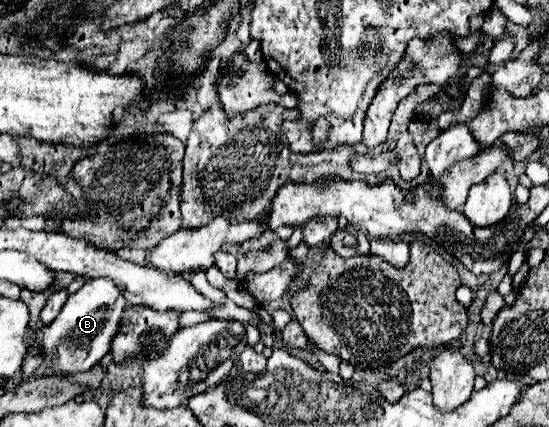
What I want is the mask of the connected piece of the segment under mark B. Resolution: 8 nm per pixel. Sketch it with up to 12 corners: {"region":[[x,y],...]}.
{"region":[[109,277],[69,295],[41,343],[53,373],[99,365],[127,299]]}

